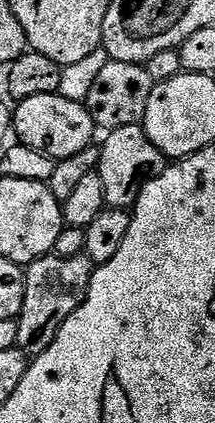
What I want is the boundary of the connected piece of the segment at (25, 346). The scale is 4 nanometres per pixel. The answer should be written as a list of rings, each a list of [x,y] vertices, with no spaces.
[[[56,253],[26,264],[25,305],[21,305],[17,346],[28,357],[45,353],[57,337],[61,325],[69,321],[71,314],[85,301],[91,284],[93,264],[86,254],[64,257]]]

